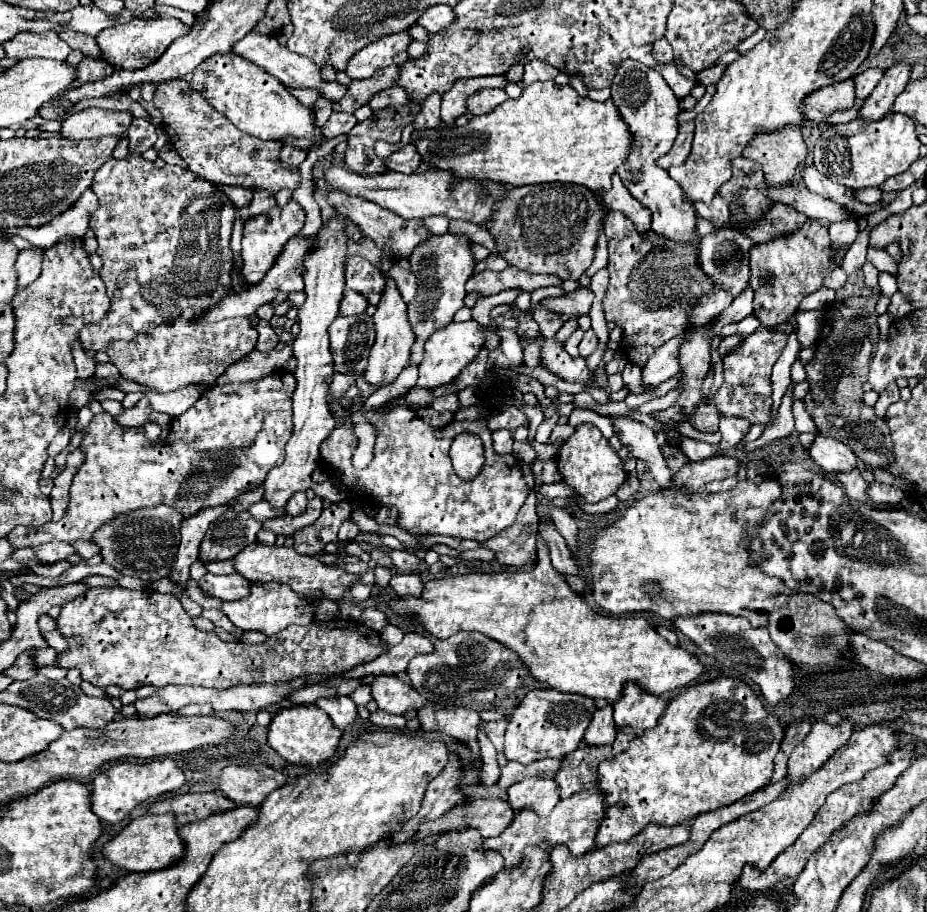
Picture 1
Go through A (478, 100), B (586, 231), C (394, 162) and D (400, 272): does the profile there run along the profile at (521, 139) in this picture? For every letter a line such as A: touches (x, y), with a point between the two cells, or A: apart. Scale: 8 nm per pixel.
A: touches (493, 109)
B: touches (556, 182)
C: touches (418, 151)
D: apart

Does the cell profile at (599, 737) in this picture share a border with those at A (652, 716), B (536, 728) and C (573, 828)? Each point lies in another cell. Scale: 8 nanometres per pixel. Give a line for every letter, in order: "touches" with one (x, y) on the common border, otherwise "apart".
A: touches (612, 718)
B: touches (587, 726)
C: apart

